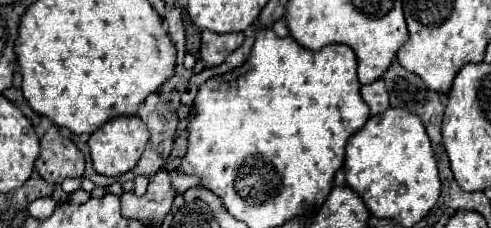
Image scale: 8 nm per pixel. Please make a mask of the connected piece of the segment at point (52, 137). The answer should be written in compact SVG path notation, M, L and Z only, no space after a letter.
M53 127L41 137L41 155L35 169L45 181L59 185L67 177L83 177L85 157L71 139L65 139Z

